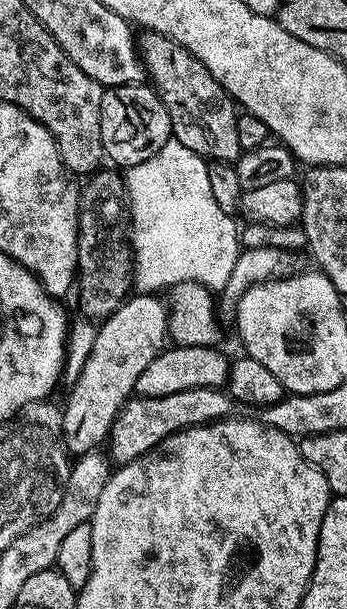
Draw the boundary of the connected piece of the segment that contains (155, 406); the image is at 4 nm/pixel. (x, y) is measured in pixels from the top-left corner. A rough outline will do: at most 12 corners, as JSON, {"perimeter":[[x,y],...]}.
{"perimeter":[[225,389],[131,397],[108,457],[127,466],[168,436],[235,413]]}

